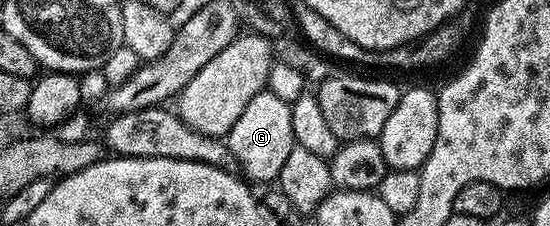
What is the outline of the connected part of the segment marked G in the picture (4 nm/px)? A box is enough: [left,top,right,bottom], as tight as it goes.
[225,91,296,182]

